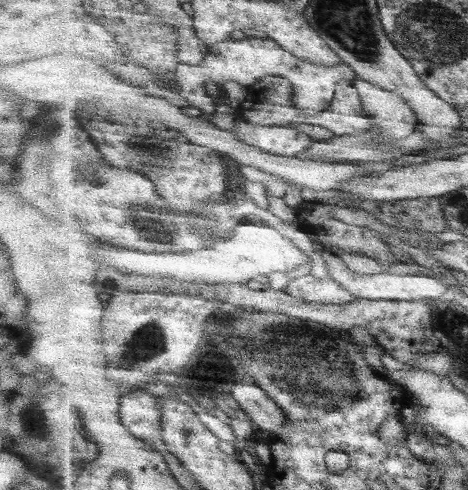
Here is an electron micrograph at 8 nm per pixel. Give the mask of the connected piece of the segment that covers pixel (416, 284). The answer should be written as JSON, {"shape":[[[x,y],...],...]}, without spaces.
{"shape":[[[330,249],[322,251],[325,261],[328,261],[330,277],[334,278],[342,287],[349,289],[360,299],[384,300],[384,301],[420,301],[442,300],[451,296],[449,285],[437,276],[426,275],[398,275],[394,271],[386,270],[377,274],[362,275],[356,273],[339,255]]]}

